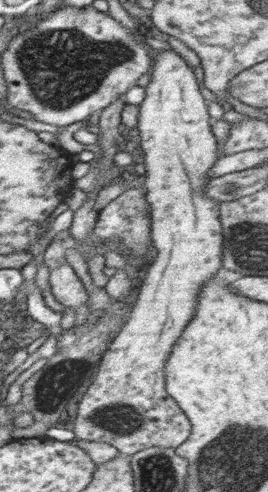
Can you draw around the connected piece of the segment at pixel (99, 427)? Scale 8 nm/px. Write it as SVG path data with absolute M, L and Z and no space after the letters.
M174 50L159 51L156 55L156 59L153 60L151 82L146 86L144 101L139 105L139 118L137 121L137 129L139 130L139 144L135 147L144 155L143 167L140 168L139 184L146 191L146 200L150 203L151 211L151 239L153 245L158 249L156 259L151 263L144 278L140 279L139 292L136 296L136 302L130 312L129 320L116 334L113 340L109 341L108 351L104 352L102 359L99 363L99 369L93 377L92 383L89 385L85 396L79 402L77 407L77 417L73 425L73 432L75 438L79 440L85 440L86 442L104 442L115 446L120 453L124 455L133 455L147 448L154 446L162 448L178 448L186 439L191 435L191 422L184 414L184 411L178 406L177 402L167 393L165 389L165 364L170 356L174 343L178 340L178 337L184 332L190 320L194 317L194 311L197 305L199 292L202 287L209 282L209 280L217 274L217 272L223 266L223 226L221 225L219 215L219 201L206 197L205 188L208 182L212 180L208 178L210 169L214 167L215 162L219 159L218 147L216 143L216 137L211 131L212 119L208 114L208 103L205 102L204 96L202 96L200 88L198 86L194 70L188 65L188 61L182 59L181 55L178 55Z

